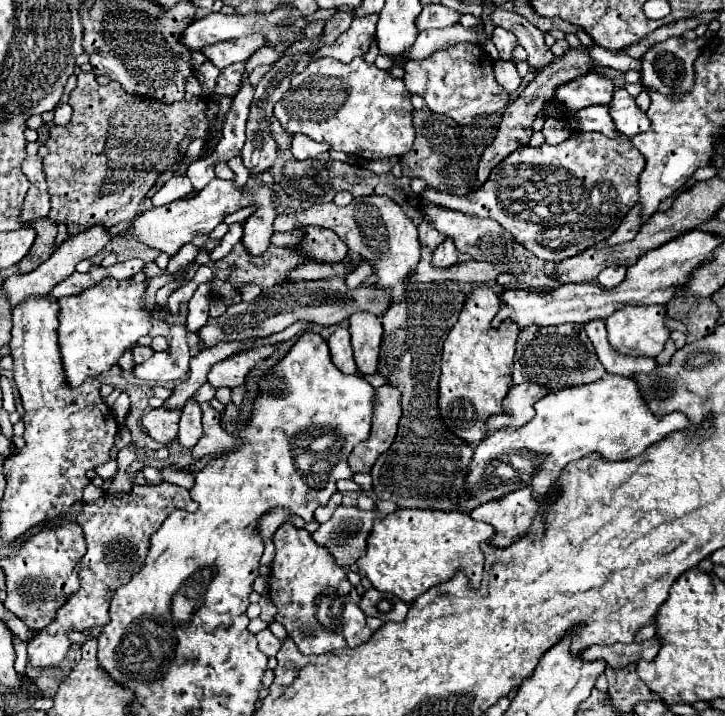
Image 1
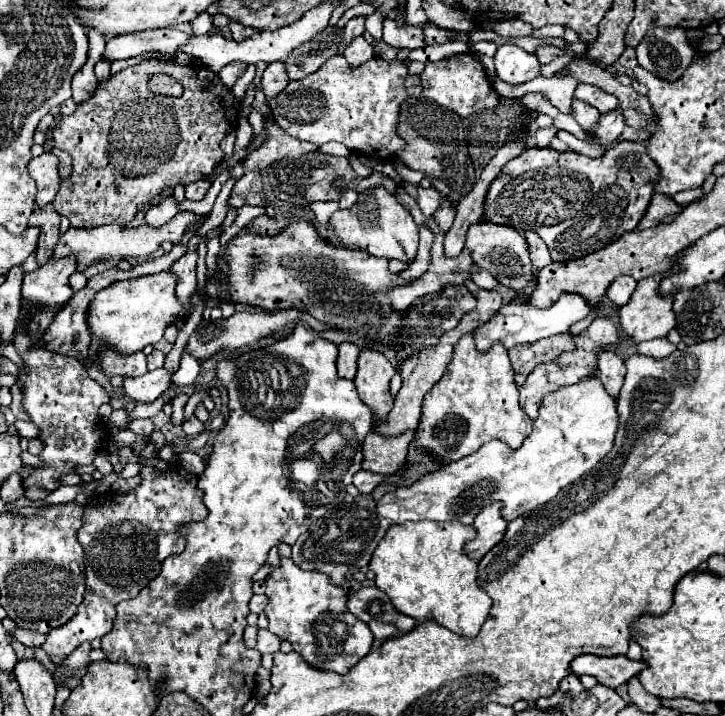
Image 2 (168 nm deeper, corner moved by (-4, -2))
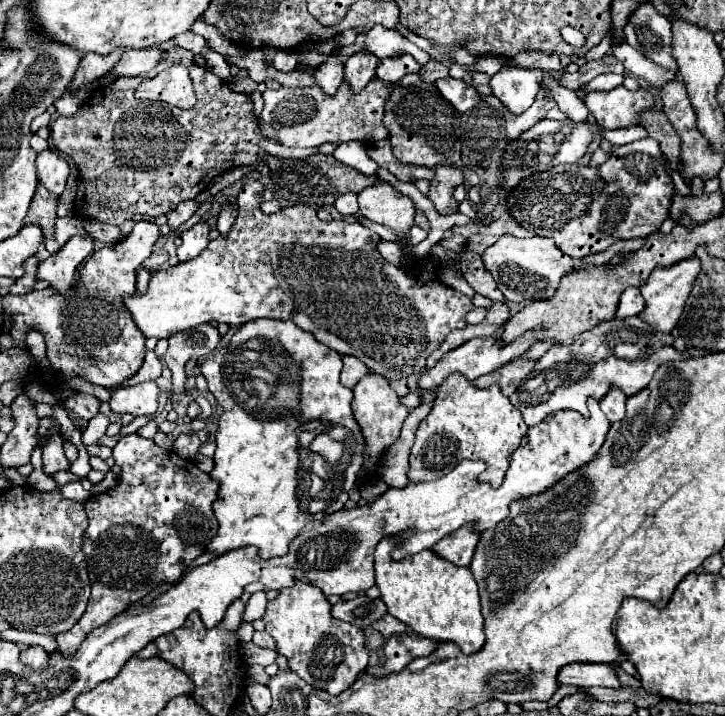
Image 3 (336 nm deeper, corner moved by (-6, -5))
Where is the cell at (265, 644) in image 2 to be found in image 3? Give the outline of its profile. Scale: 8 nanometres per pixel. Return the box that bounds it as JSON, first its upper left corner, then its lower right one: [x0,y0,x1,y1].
[253,631,275,649]

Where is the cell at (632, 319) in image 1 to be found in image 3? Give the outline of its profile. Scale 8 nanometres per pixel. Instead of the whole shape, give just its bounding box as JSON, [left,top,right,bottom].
[639,257,701,333]

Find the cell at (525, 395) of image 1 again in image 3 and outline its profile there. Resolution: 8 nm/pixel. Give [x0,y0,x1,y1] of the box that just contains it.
[509,319,683,427]

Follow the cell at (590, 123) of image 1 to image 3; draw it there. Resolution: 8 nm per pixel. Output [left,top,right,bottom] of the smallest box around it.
[543,75,589,123]

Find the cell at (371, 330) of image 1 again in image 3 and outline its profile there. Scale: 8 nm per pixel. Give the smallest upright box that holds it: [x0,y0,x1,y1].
[351,373,409,481]

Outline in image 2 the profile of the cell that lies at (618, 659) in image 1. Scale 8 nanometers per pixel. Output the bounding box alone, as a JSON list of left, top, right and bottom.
[571,656,643,688]

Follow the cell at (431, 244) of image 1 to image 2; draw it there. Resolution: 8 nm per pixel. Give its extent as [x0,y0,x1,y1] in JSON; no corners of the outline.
[433,202,455,232]

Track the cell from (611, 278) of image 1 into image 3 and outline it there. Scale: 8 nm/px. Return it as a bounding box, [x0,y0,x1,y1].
[617,287,645,319]

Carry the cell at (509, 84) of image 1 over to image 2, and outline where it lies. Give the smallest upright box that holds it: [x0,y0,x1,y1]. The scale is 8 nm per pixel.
[541,50,575,78]

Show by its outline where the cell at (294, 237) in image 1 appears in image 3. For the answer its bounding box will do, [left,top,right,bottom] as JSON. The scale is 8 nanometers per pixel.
[123,181,473,381]

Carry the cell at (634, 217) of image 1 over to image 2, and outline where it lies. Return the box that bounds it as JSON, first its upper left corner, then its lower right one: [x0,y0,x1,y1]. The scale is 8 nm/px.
[637,194,683,228]

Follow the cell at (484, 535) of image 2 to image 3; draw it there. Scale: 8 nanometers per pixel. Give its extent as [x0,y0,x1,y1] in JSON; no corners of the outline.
[433,525,481,565]

